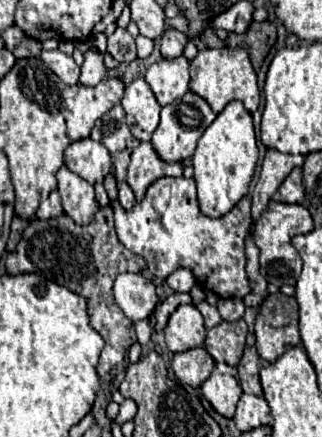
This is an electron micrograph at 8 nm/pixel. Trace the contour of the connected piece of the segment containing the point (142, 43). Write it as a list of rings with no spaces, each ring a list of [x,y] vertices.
[[[138,36],[136,38],[136,50],[138,50],[140,60],[148,58],[152,54],[152,50],[154,50],[154,42],[150,38],[146,38],[146,36]]]

